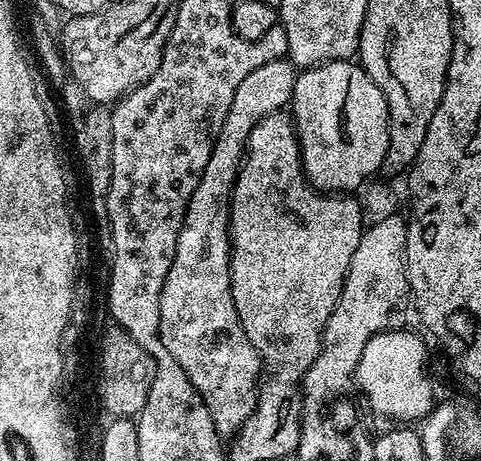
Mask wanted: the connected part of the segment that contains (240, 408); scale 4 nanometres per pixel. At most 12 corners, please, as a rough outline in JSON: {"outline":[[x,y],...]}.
{"outline":[[282,58],[239,82],[187,206],[156,335],[225,442],[261,359],[231,298],[229,203]]}

